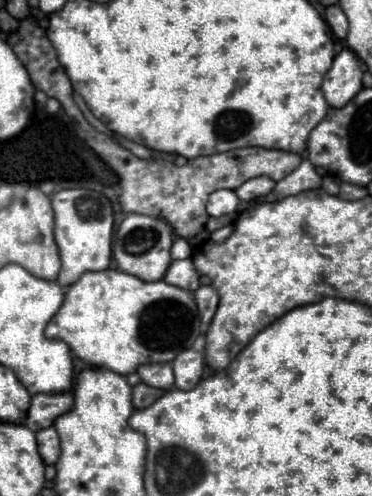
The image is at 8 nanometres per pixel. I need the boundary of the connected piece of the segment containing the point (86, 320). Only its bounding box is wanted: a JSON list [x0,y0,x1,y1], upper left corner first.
[45,270,199,374]

